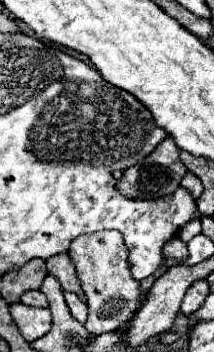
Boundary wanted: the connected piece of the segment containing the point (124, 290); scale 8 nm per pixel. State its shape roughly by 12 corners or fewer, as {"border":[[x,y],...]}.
{"border":[[114,230],[70,244],[86,330],[116,330],[142,304]]}

